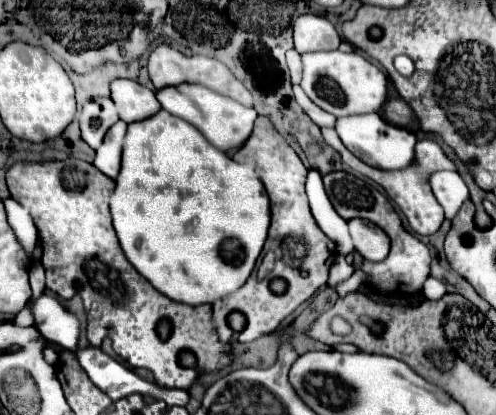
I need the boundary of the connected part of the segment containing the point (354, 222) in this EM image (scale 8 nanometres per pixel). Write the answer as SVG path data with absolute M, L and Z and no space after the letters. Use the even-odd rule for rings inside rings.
M350 219L348 227L350 227L354 247L364 259L368 259L368 261L386 259L386 255L390 251L390 239L386 237L386 233L380 227L372 225L364 219Z

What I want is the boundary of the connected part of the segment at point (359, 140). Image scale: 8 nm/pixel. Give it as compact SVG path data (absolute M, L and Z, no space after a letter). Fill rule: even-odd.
M362 113L336 119L336 133L342 143L364 163L376 169L402 169L414 159L416 135L408 129L386 123L378 113Z

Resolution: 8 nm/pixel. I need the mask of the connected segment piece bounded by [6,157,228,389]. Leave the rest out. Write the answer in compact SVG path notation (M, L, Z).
M68 157L64 161L38 161L38 163L14 163L8 171L6 171L6 183L10 189L12 199L16 199L22 207L26 207L30 211L30 215L34 217L34 223L38 227L38 235L40 235L40 243L42 243L42 265L46 269L46 287L60 295L62 299L72 299L76 293L82 297L84 301L84 309L88 315L88 327L86 327L86 337L90 341L90 345L100 347L102 339L108 337L112 341L112 349L118 357L122 357L130 367L146 367L154 373L154 377L160 377L160 387L176 387L176 389L188 389L192 385L192 381L196 379L196 369L190 367L182 367L178 365L178 333L192 333L192 315L194 315L194 339L190 337L188 345L190 345L190 353L198 349L198 357L196 363L200 369L204 371L212 371L212 369L222 369L228 363L228 355L226 355L226 345L224 345L224 359L208 359L214 357L214 337L208 337L208 331L212 331L212 321L210 321L210 309L208 315L202 315L202 307L194 307L194 309L186 309L192 313L182 315L178 301L170 301L166 295L162 295L160 291L156 291L124 257L114 227L112 227L112 219L110 219L110 211L108 211L108 195L114 189L114 181L106 175L102 175L94 165Z

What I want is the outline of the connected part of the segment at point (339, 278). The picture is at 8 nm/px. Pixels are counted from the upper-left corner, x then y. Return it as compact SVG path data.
M338 255L336 257L336 261L334 261L334 265L330 267L330 275L328 275L328 287L330 289L336 289L336 285L338 283L342 283L342 281L346 281L350 275L352 275L352 265L348 265L346 263L346 259L342 257L342 255Z

